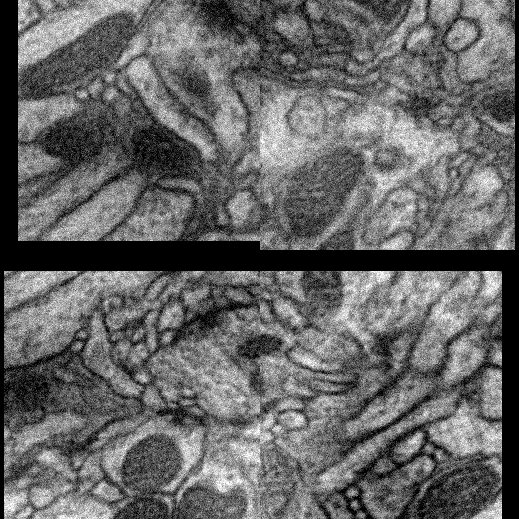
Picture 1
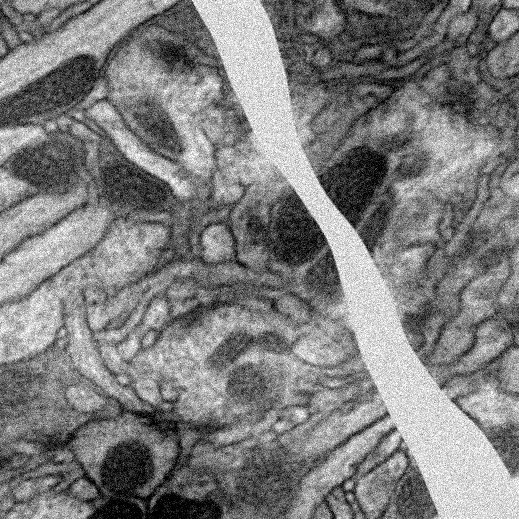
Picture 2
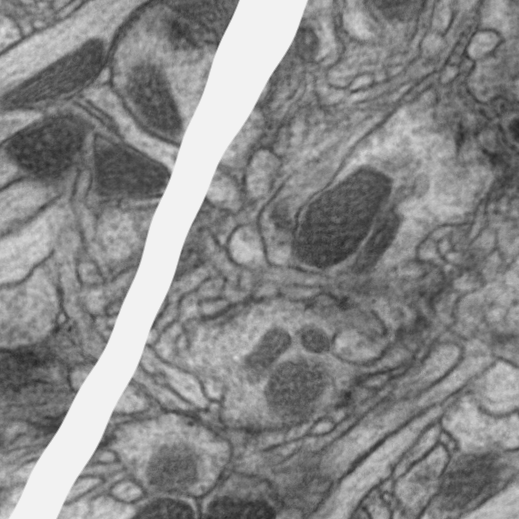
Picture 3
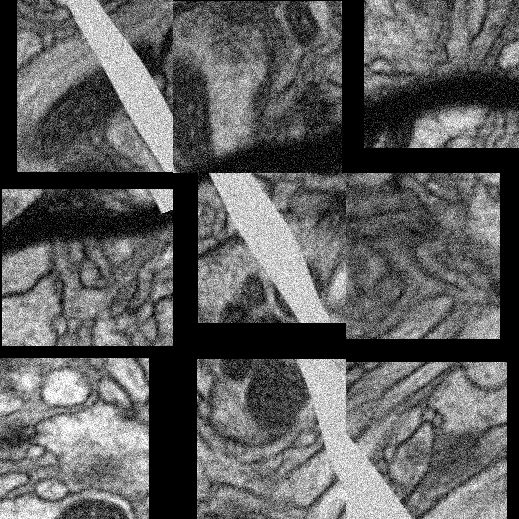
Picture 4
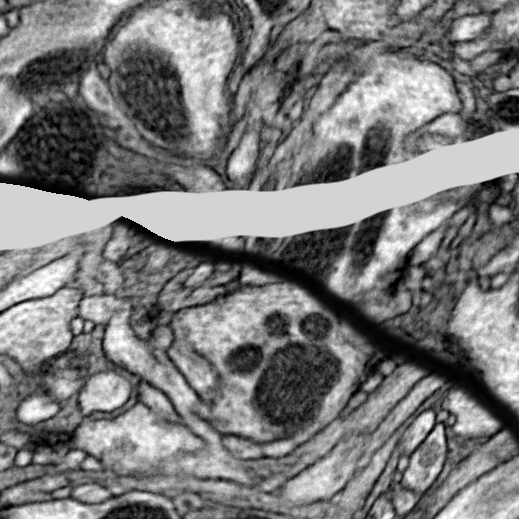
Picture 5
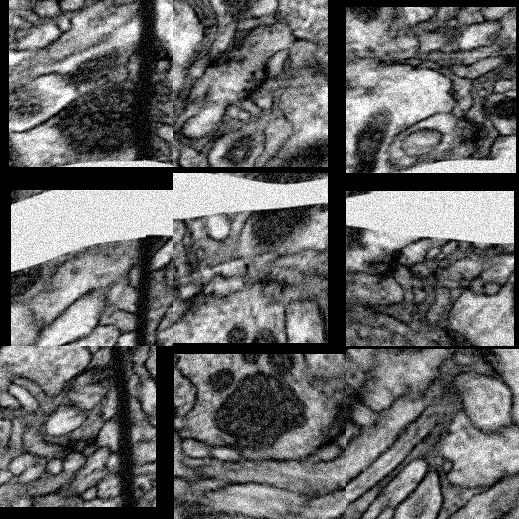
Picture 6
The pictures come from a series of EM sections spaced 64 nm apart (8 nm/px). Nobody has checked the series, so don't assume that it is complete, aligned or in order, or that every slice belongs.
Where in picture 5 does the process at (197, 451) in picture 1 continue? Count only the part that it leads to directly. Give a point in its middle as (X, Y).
(138, 446)

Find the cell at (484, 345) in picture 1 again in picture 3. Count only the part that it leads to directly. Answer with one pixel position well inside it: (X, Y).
(477, 354)

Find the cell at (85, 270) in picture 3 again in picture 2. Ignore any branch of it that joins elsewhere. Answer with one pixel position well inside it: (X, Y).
(94, 296)

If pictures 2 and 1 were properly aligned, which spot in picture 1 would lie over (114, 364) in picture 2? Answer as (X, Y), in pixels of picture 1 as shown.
(133, 364)

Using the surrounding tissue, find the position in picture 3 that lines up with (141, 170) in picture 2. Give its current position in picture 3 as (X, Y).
(138, 153)

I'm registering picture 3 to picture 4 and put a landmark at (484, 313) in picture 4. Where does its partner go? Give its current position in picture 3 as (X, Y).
(488, 363)

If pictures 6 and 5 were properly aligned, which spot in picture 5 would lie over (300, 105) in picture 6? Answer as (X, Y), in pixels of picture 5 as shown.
(327, 108)

